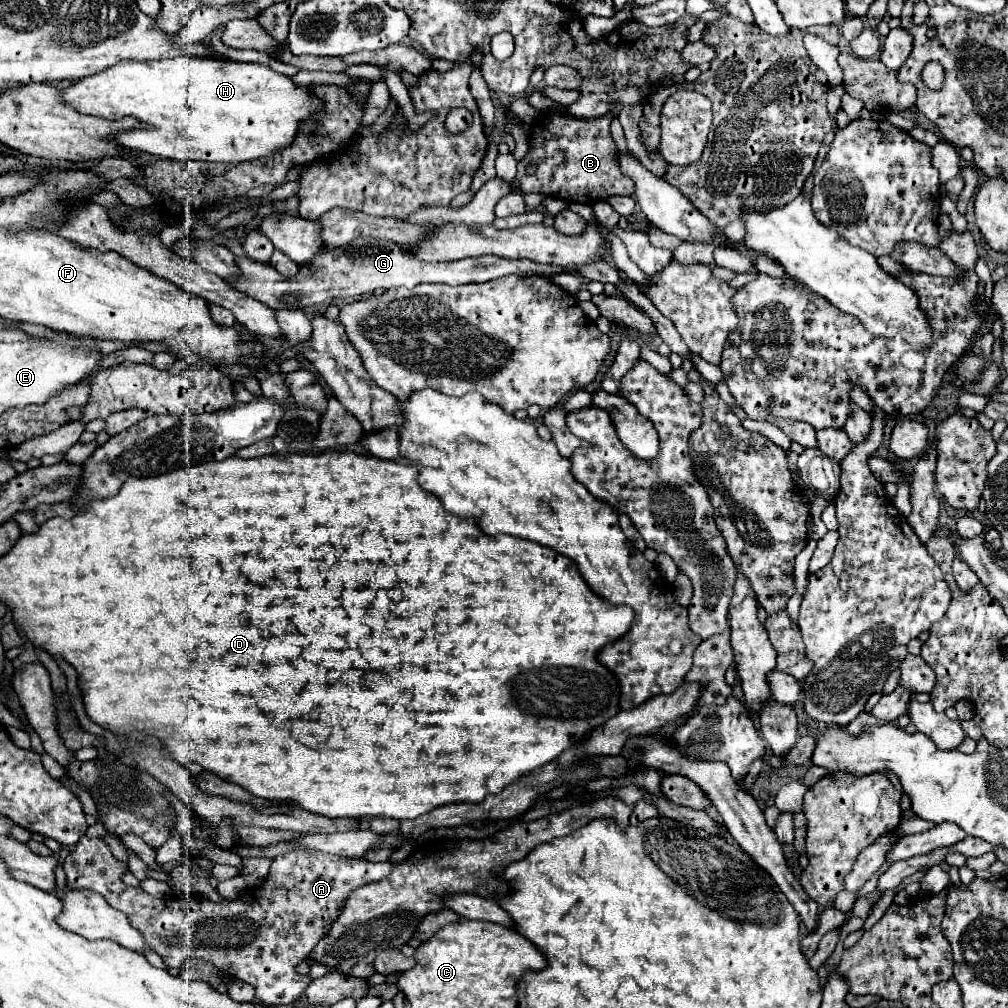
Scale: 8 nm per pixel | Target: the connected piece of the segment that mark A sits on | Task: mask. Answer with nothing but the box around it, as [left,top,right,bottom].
[63,835,391,1007]

